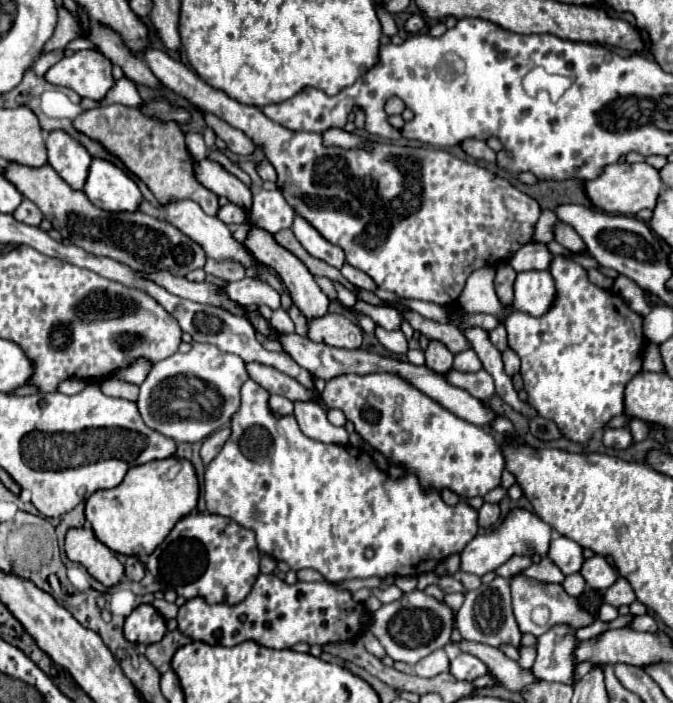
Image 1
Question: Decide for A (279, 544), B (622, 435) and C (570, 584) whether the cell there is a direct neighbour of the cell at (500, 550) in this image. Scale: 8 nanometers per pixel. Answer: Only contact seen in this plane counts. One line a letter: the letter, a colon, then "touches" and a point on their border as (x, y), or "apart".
A: touches (468, 542)
B: apart
C: apart

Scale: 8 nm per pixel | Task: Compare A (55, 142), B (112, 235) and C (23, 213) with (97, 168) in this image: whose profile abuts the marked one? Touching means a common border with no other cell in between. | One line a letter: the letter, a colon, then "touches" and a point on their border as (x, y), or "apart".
A: touches (87, 172)
B: touches (106, 209)
C: apart

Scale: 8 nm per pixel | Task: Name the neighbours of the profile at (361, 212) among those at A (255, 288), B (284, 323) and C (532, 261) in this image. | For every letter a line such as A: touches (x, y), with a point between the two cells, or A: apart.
A: apart
B: apart
C: touches (517, 249)

